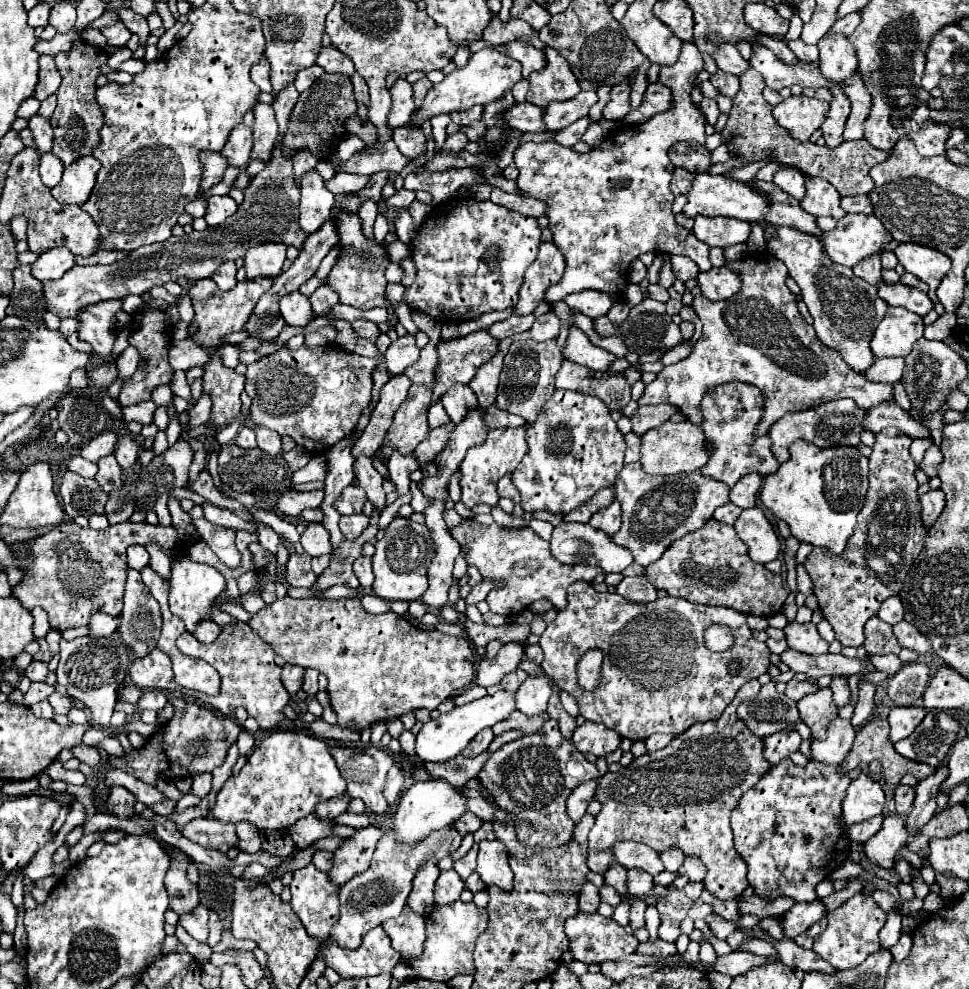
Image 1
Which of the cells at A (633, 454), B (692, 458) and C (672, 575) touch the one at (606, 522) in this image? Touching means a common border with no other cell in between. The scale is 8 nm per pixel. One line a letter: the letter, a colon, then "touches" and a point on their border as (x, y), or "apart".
A: apart
B: apart
C: apart

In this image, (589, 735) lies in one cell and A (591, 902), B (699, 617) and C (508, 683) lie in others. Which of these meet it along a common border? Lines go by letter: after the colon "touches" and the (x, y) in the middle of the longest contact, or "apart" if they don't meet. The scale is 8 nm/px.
A: apart
B: touches (606, 726)
C: apart

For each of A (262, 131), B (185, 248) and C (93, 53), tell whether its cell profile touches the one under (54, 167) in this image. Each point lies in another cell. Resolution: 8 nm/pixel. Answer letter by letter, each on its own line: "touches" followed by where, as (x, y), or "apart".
A: apart
B: apart
C: touches (58, 158)

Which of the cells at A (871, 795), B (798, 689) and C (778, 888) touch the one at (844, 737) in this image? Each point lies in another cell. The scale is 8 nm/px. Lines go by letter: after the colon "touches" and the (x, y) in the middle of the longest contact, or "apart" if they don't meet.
A: apart
B: apart
C: touches (824, 762)

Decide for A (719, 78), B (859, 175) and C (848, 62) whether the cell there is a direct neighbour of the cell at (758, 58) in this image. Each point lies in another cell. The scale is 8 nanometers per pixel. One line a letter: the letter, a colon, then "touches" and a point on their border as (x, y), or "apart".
A: apart
B: touches (760, 74)
C: touches (823, 74)

